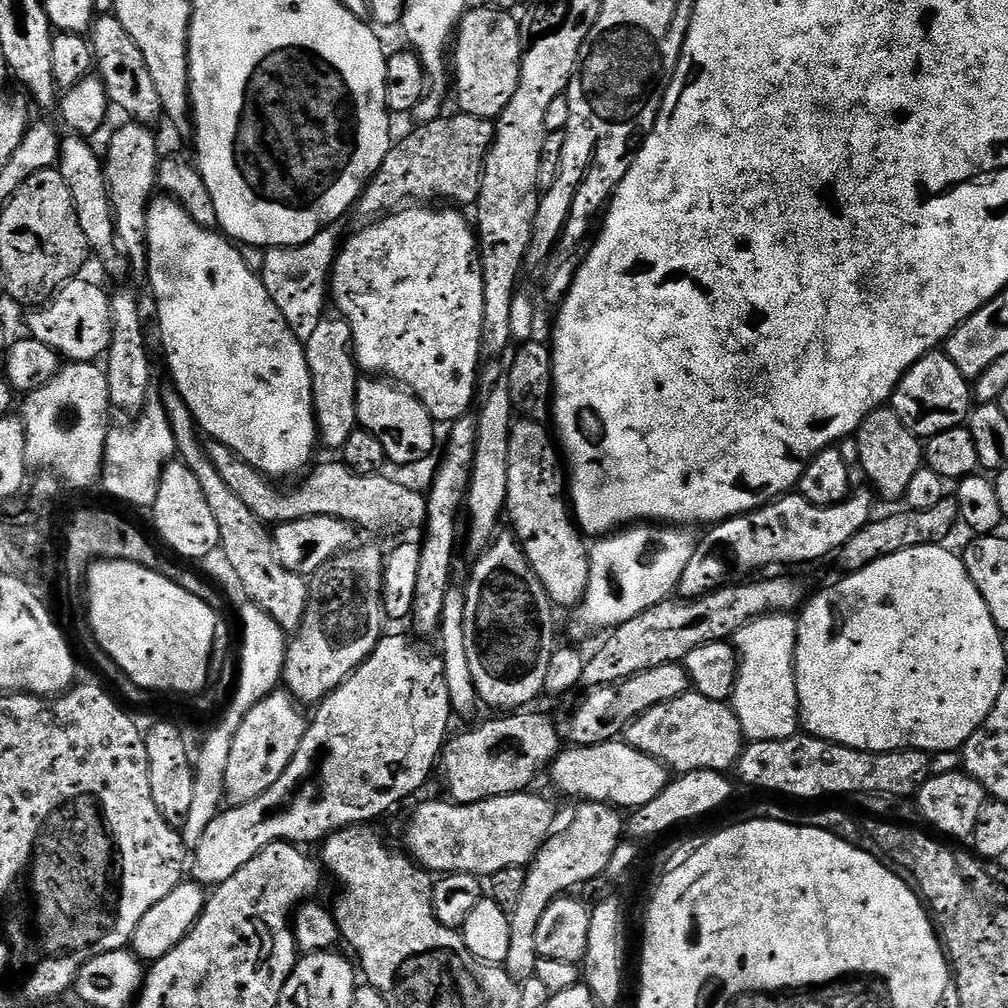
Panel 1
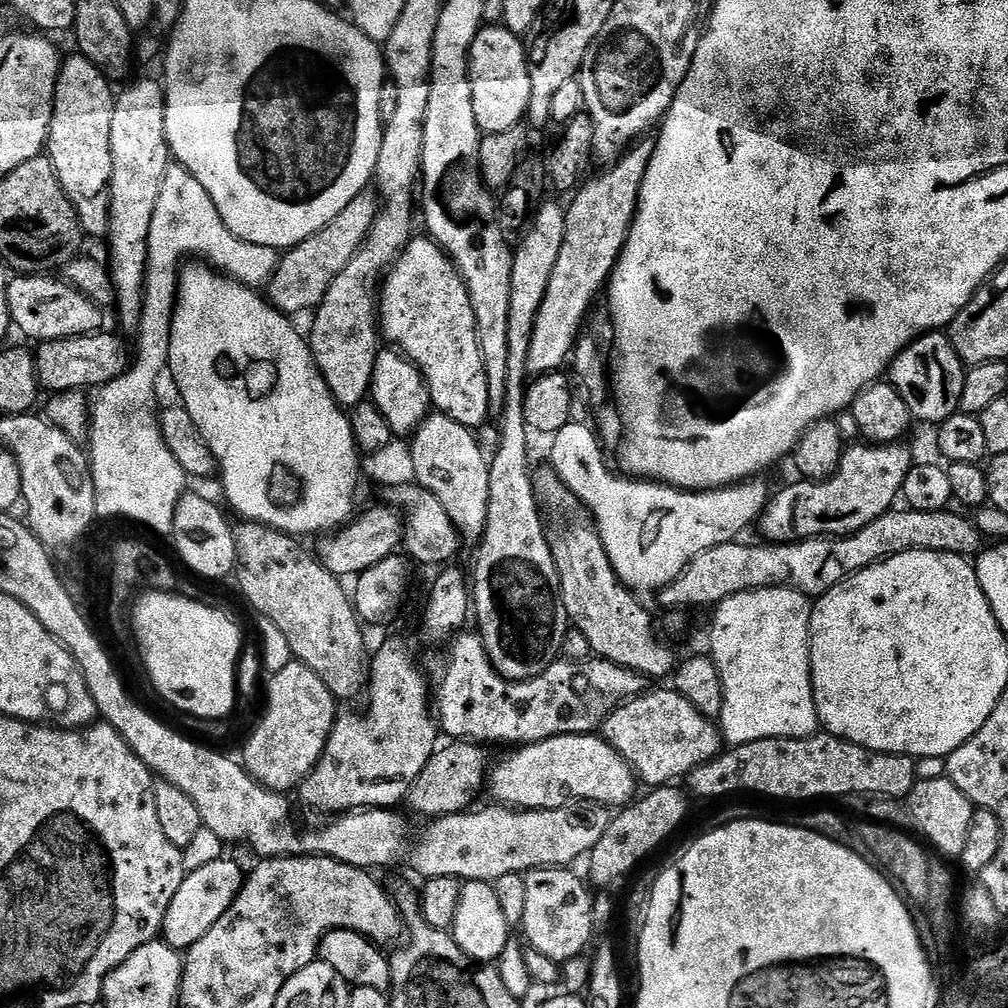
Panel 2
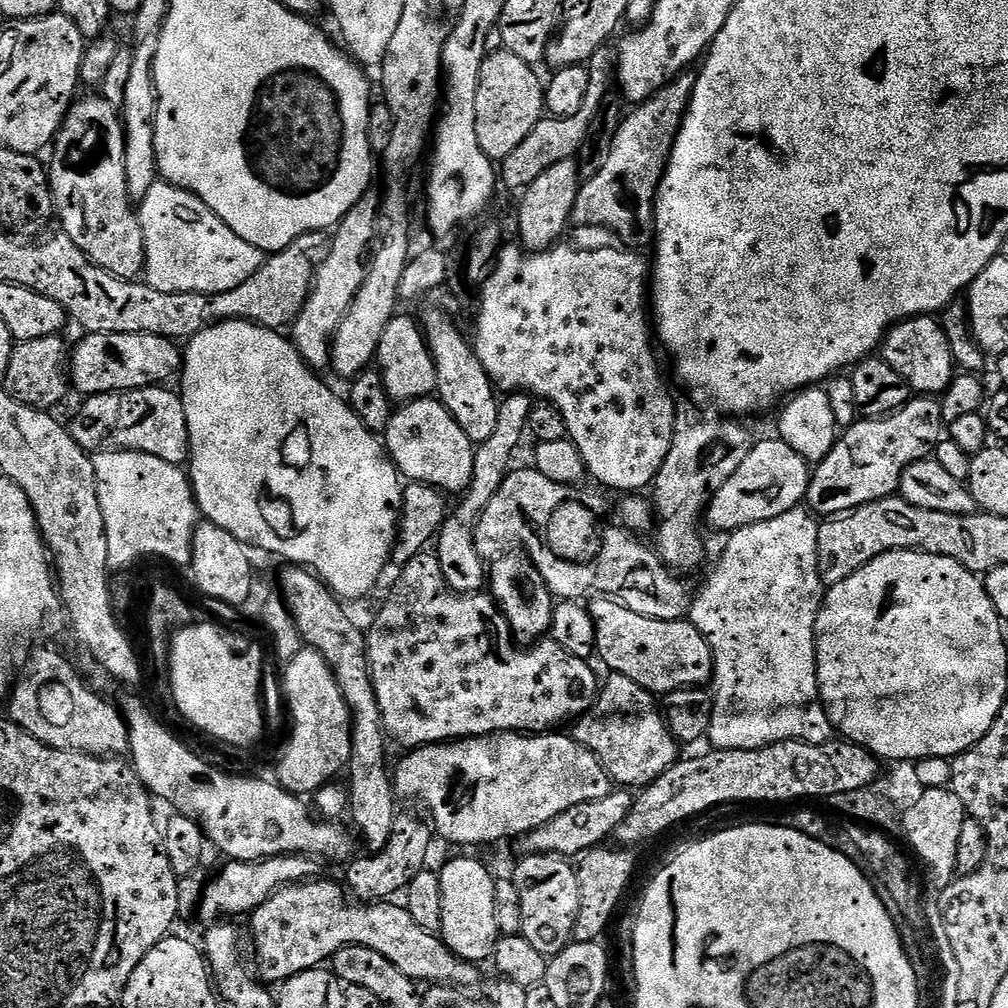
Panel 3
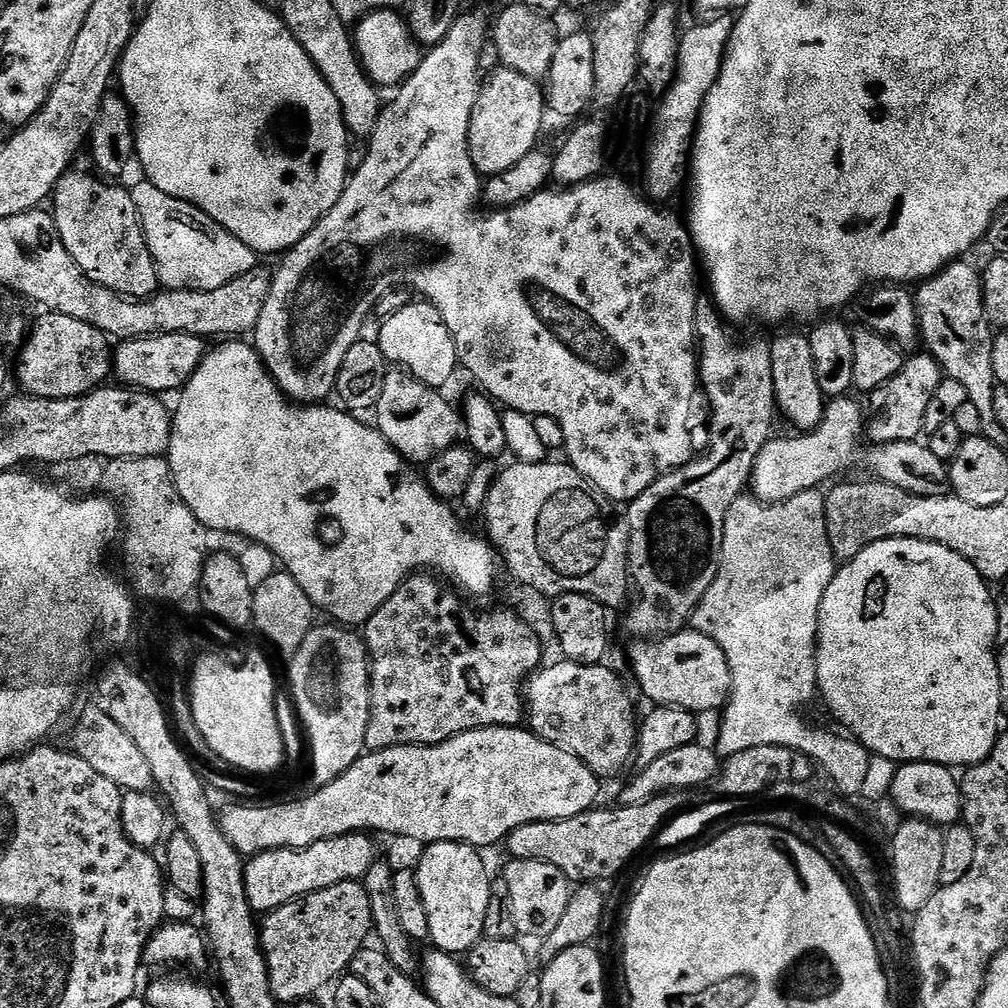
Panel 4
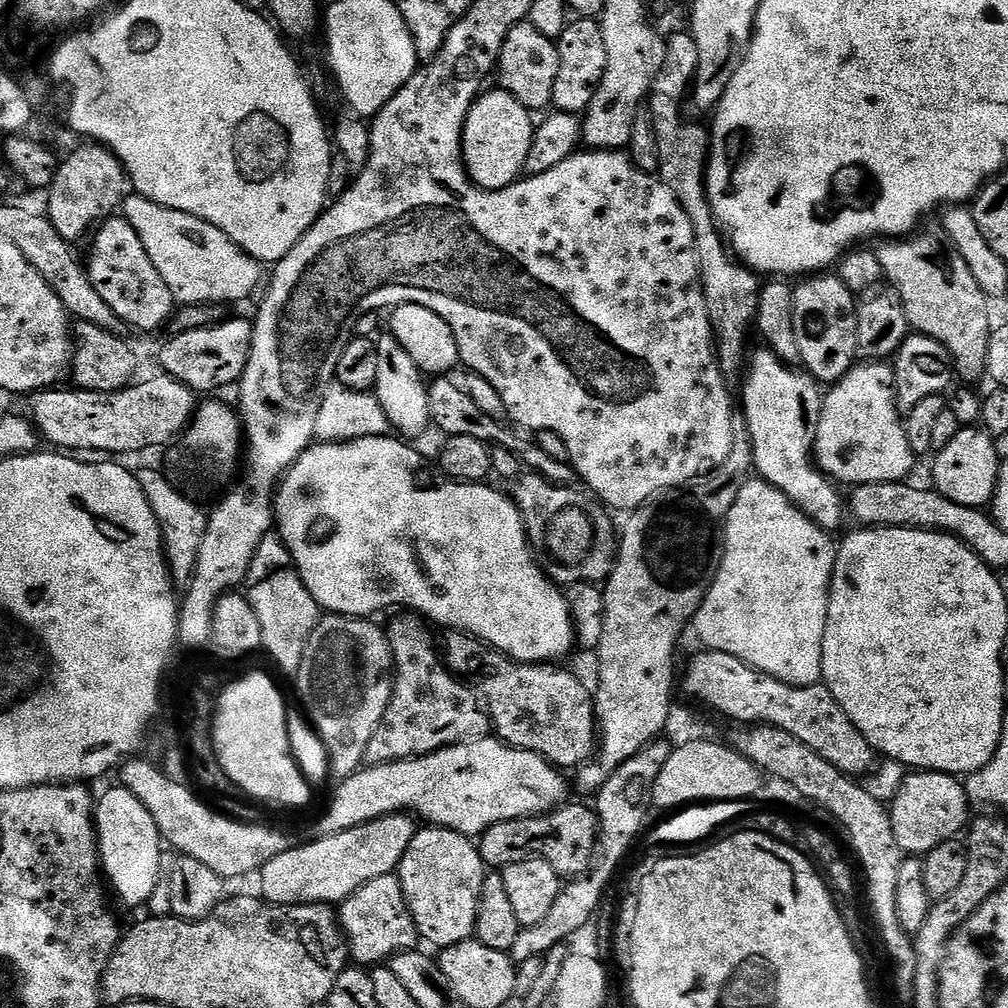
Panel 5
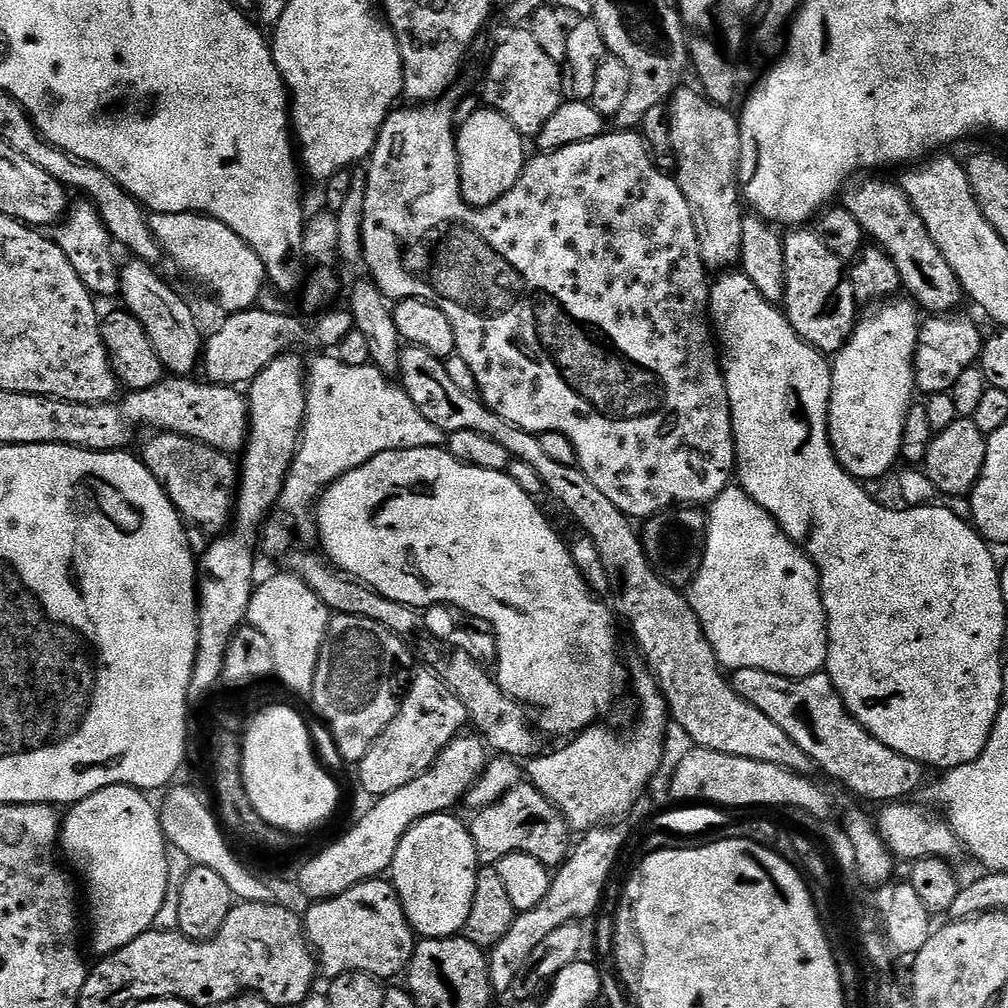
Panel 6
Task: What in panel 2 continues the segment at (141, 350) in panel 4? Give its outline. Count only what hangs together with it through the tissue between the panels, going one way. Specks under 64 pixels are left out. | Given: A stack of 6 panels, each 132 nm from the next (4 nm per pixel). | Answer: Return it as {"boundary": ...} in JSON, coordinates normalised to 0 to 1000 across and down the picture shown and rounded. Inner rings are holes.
{"boundary":[[[100,327],[89,333],[74,333],[64,337],[45,337],[35,346],[36,374],[45,390],[59,391],[61,389],[79,389],[83,385],[96,387],[105,379],[122,373],[129,361],[129,349],[123,346],[123,341],[115,333],[106,333],[106,328]]]}

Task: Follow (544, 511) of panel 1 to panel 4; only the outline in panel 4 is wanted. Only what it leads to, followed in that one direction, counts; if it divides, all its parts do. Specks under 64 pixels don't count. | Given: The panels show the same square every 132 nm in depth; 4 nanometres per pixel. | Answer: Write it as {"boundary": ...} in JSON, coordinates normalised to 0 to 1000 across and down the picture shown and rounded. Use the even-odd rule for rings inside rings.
{"boundary":[[[689,625],[670,627],[667,631],[639,633],[623,647],[627,667],[642,696],[656,702],[676,702],[682,706],[713,707],[726,689],[724,657],[708,633]]]}

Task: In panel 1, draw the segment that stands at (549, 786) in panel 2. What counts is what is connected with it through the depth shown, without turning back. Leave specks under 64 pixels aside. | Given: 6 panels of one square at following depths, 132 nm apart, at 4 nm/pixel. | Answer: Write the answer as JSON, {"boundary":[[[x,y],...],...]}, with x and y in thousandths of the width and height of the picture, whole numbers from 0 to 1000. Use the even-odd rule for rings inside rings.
{"boundary":[[[618,733],[602,734],[589,740],[563,740],[548,756],[546,771],[548,778],[556,786],[563,790],[576,790],[574,793],[588,798],[606,798],[612,804],[630,804],[648,796],[656,788],[665,775],[665,764],[657,756],[645,752],[645,748],[637,748],[629,740],[625,740]]]}

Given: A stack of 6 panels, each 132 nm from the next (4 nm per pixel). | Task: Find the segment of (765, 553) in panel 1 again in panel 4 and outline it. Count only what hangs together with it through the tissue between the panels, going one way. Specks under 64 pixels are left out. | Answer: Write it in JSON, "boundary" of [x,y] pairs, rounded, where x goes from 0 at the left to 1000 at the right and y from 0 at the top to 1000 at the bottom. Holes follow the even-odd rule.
{"boundary":[[[920,351],[902,352],[893,369],[870,389],[864,390],[865,409],[869,414],[860,418],[860,436],[865,436],[866,441],[912,438],[917,427],[919,403],[923,403],[923,395],[927,395],[927,387],[931,387],[934,376],[935,366],[928,355]]]}

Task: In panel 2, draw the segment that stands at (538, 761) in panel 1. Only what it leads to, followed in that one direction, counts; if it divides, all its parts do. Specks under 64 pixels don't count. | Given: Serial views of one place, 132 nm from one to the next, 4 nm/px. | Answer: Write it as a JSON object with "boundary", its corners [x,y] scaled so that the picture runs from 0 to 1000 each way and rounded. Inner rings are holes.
{"boundary":[[[444,736],[444,739],[434,741],[430,746],[427,756],[423,756],[423,760],[419,760],[419,768],[415,768],[415,772],[411,772],[411,776],[407,780],[403,791],[403,799],[413,810],[422,810],[422,814],[428,815],[438,812],[439,810],[449,810],[455,806],[463,806],[469,801],[468,798],[472,794],[472,789],[482,782],[482,771],[486,766],[486,757],[484,758],[484,750],[480,746],[479,741],[473,740],[468,736]]]}

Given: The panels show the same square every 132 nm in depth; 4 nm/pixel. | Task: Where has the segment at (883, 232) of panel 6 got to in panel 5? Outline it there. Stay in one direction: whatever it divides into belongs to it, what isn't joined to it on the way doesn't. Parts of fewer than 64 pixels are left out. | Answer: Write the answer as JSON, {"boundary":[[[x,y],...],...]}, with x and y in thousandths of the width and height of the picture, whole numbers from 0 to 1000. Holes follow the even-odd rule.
{"boundary":[[[936,225],[917,226],[904,231],[900,236],[881,236],[876,239],[874,246],[868,247],[871,260],[877,269],[877,278],[882,282],[884,289],[893,294],[895,304],[899,308],[901,324],[906,330],[927,335],[927,339],[935,339],[938,347],[944,352],[944,364],[947,372],[953,378],[968,379],[971,373],[978,369],[978,351],[982,347],[982,335],[986,318],[984,310],[980,307],[982,296],[970,284],[962,264],[958,264],[958,256],[950,252],[946,240],[940,235]]]}

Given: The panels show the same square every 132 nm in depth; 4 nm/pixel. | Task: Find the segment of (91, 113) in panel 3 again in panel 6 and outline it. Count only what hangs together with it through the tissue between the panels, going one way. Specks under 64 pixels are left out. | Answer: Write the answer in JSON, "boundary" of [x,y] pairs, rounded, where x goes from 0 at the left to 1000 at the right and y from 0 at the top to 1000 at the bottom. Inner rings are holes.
{"boundary":[[[134,256],[128,259],[119,268],[118,297],[123,298],[122,305],[145,327],[145,335],[149,335],[149,343],[153,343],[153,351],[157,351],[164,370],[175,375],[189,374],[200,357],[200,333],[198,337],[198,325],[189,304],[151,267],[154,265],[148,259]]]}

